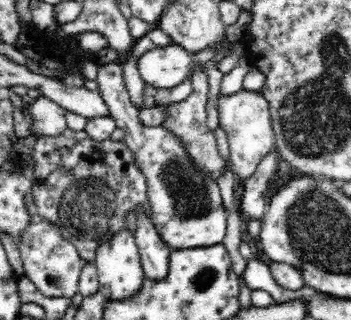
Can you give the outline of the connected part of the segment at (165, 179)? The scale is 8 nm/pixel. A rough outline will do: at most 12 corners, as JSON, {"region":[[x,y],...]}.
{"region":[[119,61],[98,92],[147,179],[150,216],[172,250],[227,234],[218,180],[181,140],[145,127]]}

